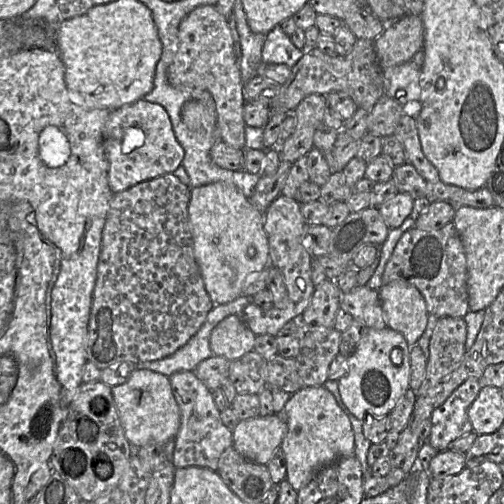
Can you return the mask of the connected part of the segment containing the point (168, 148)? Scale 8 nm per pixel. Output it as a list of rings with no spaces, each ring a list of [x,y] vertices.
[[[143,99],[110,110],[102,131],[102,140],[108,160],[108,183],[114,194],[143,181],[173,173],[184,157],[165,109]]]

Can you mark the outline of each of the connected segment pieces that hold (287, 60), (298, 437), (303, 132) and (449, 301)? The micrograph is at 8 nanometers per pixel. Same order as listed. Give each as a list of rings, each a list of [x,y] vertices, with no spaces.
[[[278,25],[265,35],[261,62],[285,64],[292,68],[303,56],[304,50],[297,49],[288,35]]]
[[[324,386],[303,387],[293,393],[283,409],[283,417],[287,422],[287,433],[283,438],[280,449],[286,459],[286,480],[299,491],[309,484],[319,470],[334,463],[340,458],[355,455],[355,438],[348,416],[339,407],[333,394]]]
[[[311,94],[299,103],[292,113],[296,121],[293,134],[277,146],[281,161],[294,163],[314,147],[314,133],[324,124],[327,107],[325,96],[319,94]]]
[[[453,222],[440,229],[411,228],[403,233],[388,260],[382,284],[402,281],[416,287],[425,299],[427,311],[437,318],[463,318],[469,311],[467,264],[464,246]]]

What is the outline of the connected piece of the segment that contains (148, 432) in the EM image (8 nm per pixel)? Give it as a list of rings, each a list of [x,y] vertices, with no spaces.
[[[135,369],[125,383],[111,387],[111,390],[125,436],[131,444],[142,447],[149,442],[166,443],[176,437],[180,410],[167,376]]]

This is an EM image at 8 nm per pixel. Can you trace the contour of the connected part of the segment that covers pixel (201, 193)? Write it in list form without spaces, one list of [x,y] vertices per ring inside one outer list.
[[[215,182],[190,189],[187,213],[194,258],[212,303],[226,304],[237,299],[242,294],[246,279],[270,265],[268,240],[263,228],[264,214],[259,212],[234,185],[225,182]]]

